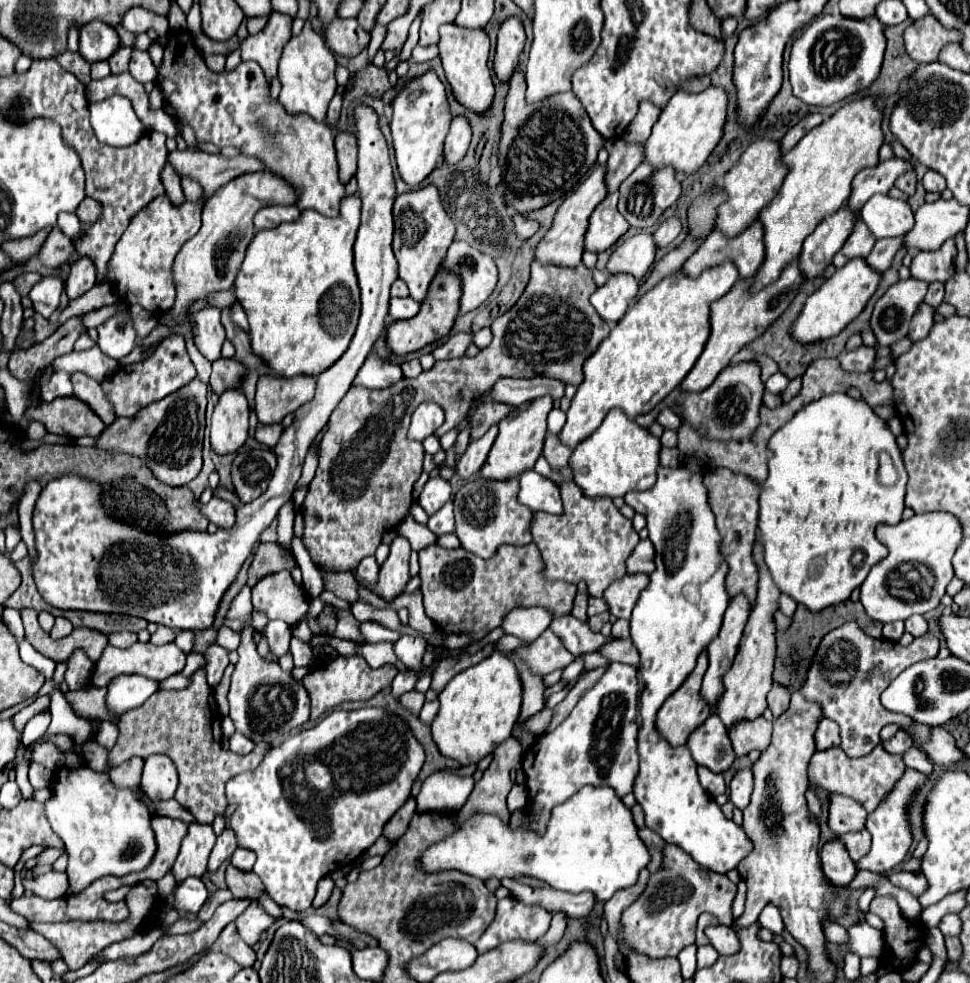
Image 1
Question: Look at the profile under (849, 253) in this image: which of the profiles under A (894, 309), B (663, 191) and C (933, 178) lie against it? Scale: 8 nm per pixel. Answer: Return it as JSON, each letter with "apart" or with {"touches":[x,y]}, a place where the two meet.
{"A":"apart","B":"apart","C":"apart"}

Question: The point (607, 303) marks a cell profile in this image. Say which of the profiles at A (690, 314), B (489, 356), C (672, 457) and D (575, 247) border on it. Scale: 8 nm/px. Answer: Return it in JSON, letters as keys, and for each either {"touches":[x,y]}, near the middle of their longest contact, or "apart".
{"A":{"touches":[627,310]},"B":{"touches":[596,310]},"C":"apart","D":"apart"}

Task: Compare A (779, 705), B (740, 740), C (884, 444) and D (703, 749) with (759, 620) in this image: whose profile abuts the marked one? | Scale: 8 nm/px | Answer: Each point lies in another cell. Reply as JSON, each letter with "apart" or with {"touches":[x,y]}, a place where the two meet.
{"A":{"touches":[767,694]},"B":{"touches":[745,721]},"C":{"touches":[768,569]},"D":{"touches":[720,722]}}

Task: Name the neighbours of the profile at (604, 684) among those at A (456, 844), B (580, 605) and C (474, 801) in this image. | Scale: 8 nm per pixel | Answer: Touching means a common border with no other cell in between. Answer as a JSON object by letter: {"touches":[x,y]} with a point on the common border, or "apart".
{"A":{"touches":[565,802]},"B":"apart","C":{"touches":[522,757]}}

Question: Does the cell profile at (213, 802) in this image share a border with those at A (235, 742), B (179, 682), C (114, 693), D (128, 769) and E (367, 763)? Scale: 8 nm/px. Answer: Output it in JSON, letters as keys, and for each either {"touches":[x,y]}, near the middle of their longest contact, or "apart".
{"A":{"touches":[241,754]},"B":{"touches":[178,689]},"C":{"touches":[141,704]},"D":{"touches":[128,761]},"E":{"touches":[243,772]}}

